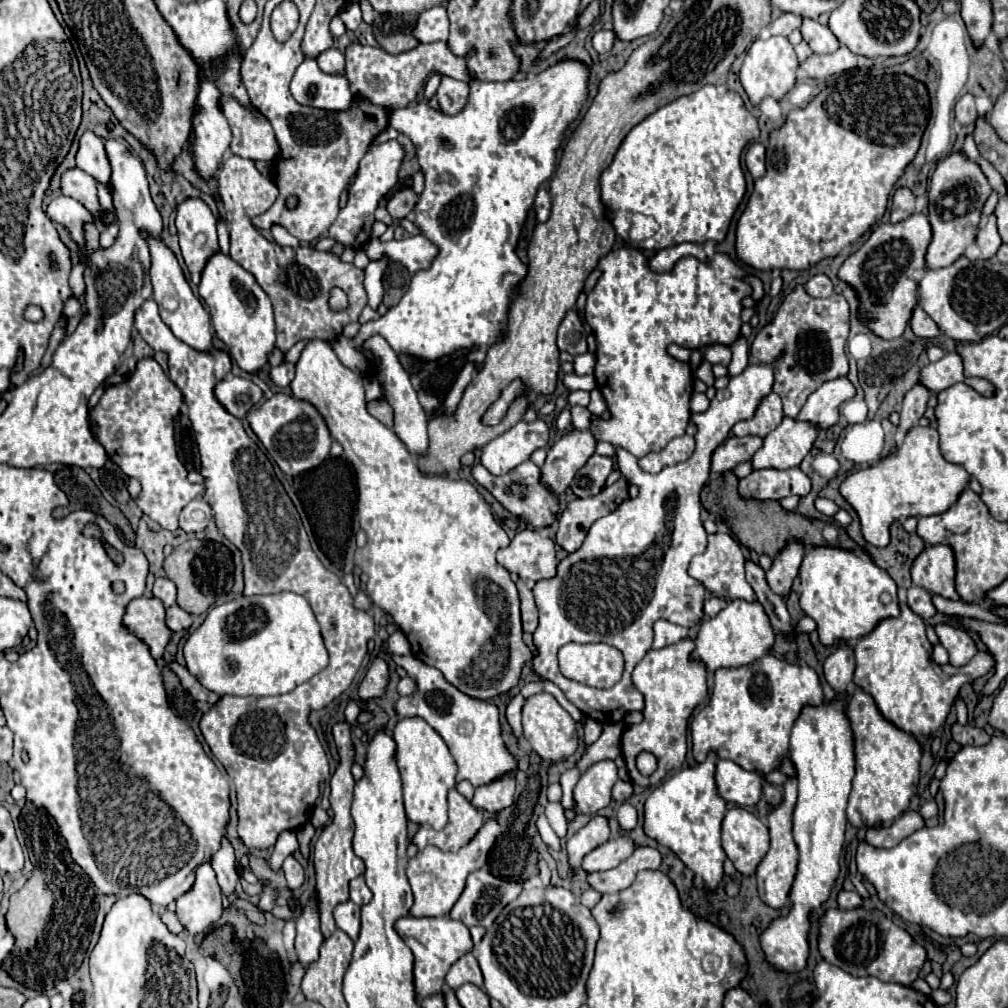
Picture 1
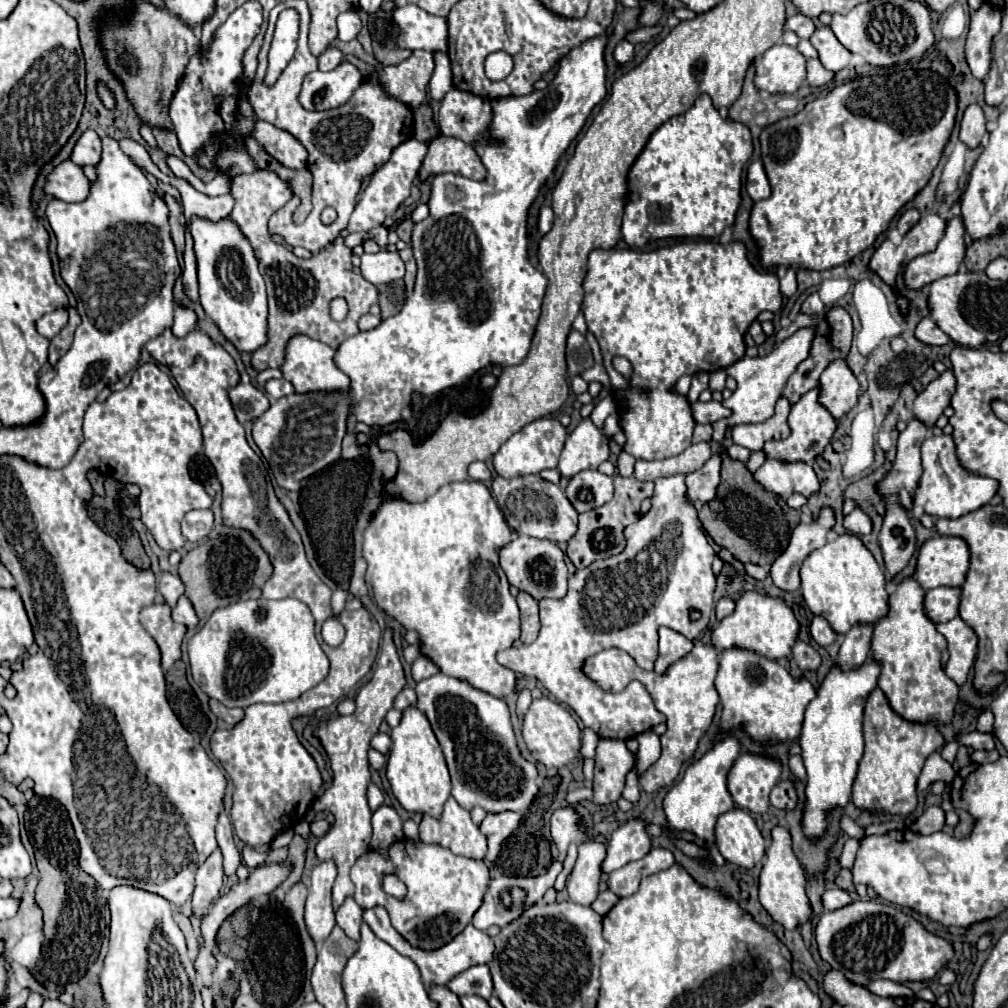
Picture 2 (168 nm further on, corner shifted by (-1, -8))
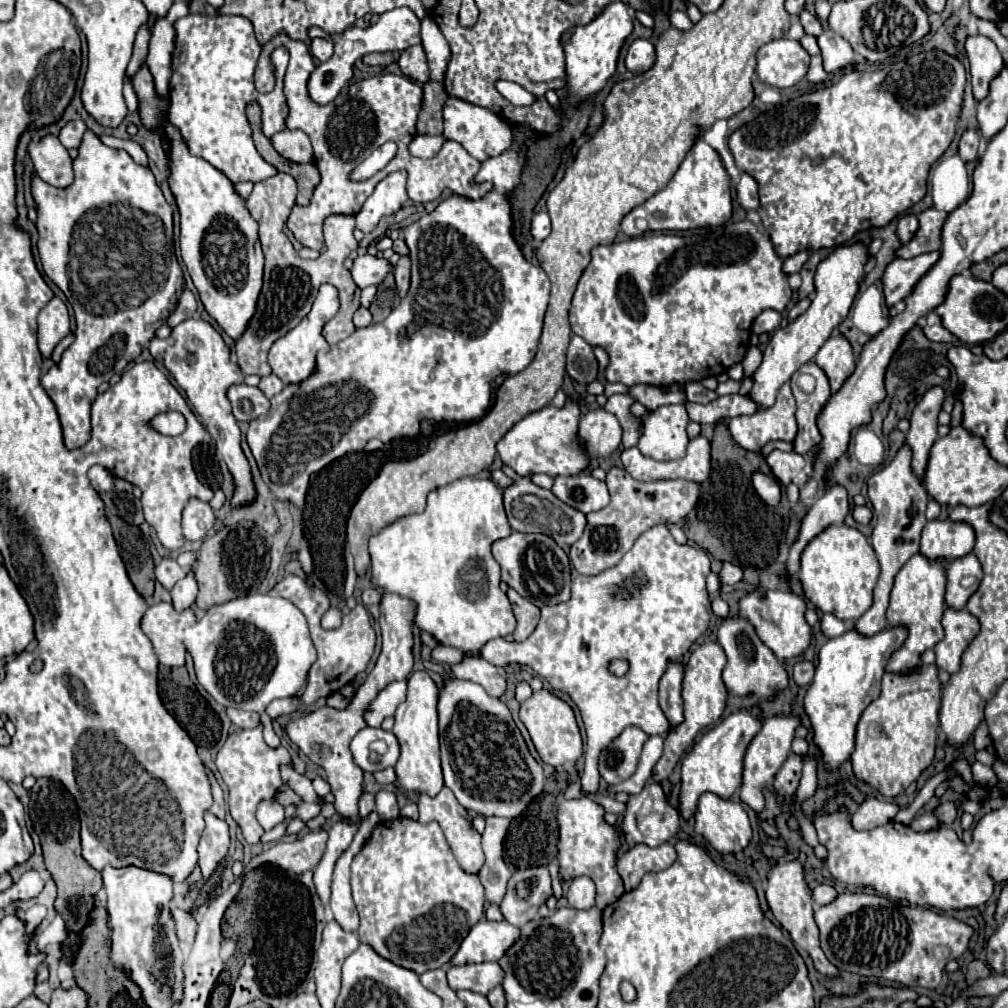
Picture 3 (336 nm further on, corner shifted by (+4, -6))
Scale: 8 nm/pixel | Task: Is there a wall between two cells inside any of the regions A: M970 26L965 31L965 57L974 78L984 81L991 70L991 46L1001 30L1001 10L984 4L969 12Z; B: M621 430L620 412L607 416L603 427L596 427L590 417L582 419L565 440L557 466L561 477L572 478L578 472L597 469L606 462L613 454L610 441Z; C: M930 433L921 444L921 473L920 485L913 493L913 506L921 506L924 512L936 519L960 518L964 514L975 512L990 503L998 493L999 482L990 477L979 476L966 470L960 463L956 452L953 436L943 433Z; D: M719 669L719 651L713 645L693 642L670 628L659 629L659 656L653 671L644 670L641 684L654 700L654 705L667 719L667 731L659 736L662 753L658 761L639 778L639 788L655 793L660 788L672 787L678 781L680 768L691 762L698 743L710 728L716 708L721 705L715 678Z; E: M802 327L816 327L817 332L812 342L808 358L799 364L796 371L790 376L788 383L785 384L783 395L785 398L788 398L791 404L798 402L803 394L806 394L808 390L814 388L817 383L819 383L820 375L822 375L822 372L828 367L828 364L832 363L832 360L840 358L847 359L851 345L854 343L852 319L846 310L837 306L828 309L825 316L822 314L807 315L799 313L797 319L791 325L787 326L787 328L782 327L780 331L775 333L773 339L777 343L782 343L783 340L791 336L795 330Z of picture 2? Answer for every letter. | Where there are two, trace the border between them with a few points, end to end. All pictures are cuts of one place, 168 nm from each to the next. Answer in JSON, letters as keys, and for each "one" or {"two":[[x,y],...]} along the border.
{"A":"one","B":"one","C":"one","D":{"two":[[695,642],[692,649],[672,663],[663,674],[653,671]]},"E":"one"}

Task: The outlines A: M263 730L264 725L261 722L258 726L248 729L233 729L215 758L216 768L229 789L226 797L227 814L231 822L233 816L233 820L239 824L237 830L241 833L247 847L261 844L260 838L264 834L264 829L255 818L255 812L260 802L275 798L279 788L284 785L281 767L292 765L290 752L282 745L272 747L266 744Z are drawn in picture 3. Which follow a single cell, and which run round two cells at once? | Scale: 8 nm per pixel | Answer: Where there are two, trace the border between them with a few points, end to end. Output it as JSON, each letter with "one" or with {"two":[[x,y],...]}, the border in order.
{"A":"one"}

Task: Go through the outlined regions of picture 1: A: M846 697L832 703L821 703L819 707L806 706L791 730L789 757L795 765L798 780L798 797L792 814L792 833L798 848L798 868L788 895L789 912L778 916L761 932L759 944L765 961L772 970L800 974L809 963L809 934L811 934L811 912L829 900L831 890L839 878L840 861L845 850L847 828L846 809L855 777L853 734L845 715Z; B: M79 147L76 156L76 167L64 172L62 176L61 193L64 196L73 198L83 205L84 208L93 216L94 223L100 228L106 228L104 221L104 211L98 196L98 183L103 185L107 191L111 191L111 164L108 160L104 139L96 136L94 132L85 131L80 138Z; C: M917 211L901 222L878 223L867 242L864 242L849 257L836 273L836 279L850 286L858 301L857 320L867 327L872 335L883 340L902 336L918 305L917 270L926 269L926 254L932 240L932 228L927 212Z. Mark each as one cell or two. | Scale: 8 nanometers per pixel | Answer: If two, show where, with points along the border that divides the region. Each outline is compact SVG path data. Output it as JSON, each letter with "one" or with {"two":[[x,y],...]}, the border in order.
{"A":"one","B":{"two":[[76,167],[78,166],[88,173],[97,183]]},"C":"one"}

